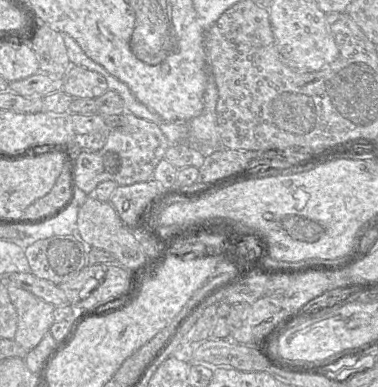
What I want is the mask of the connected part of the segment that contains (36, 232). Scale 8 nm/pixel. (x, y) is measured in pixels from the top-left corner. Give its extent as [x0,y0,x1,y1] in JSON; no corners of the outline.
[25,188,87,242]

